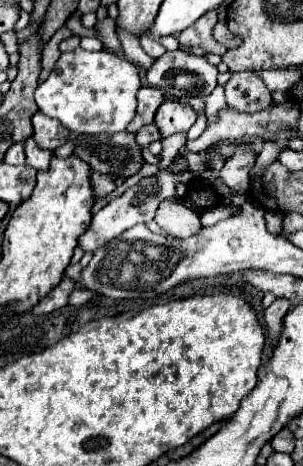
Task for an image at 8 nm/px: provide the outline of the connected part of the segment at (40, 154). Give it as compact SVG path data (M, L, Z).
M33 138L25 140L25 164L35 168L35 170L47 170L49 168L49 160L51 160L51 152L49 150L43 150L35 144Z

